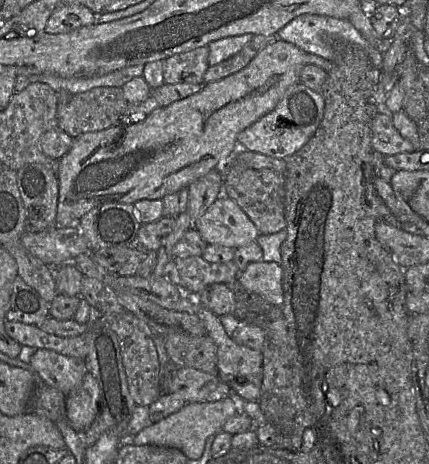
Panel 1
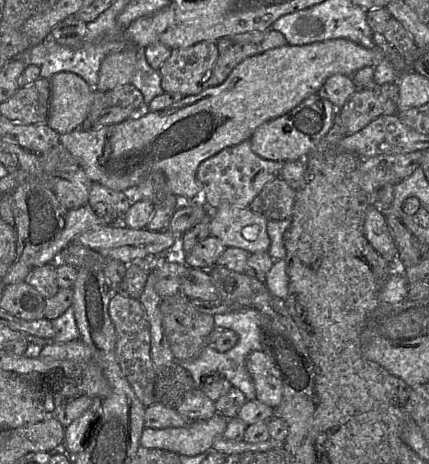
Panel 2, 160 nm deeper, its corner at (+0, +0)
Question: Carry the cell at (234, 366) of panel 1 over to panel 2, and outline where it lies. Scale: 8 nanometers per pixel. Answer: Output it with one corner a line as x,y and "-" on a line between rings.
263,350
253,351
245,365
255,385
256,399
276,408
282,401
283,387
271,358

